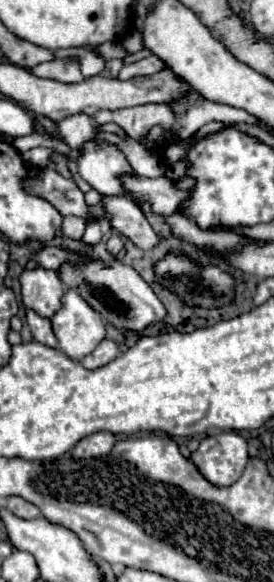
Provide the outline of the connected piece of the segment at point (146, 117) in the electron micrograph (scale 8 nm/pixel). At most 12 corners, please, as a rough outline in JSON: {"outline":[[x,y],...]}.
{"outline":[[171,106],[101,110],[97,124],[115,122],[127,136],[143,142],[151,126],[170,130]]}

